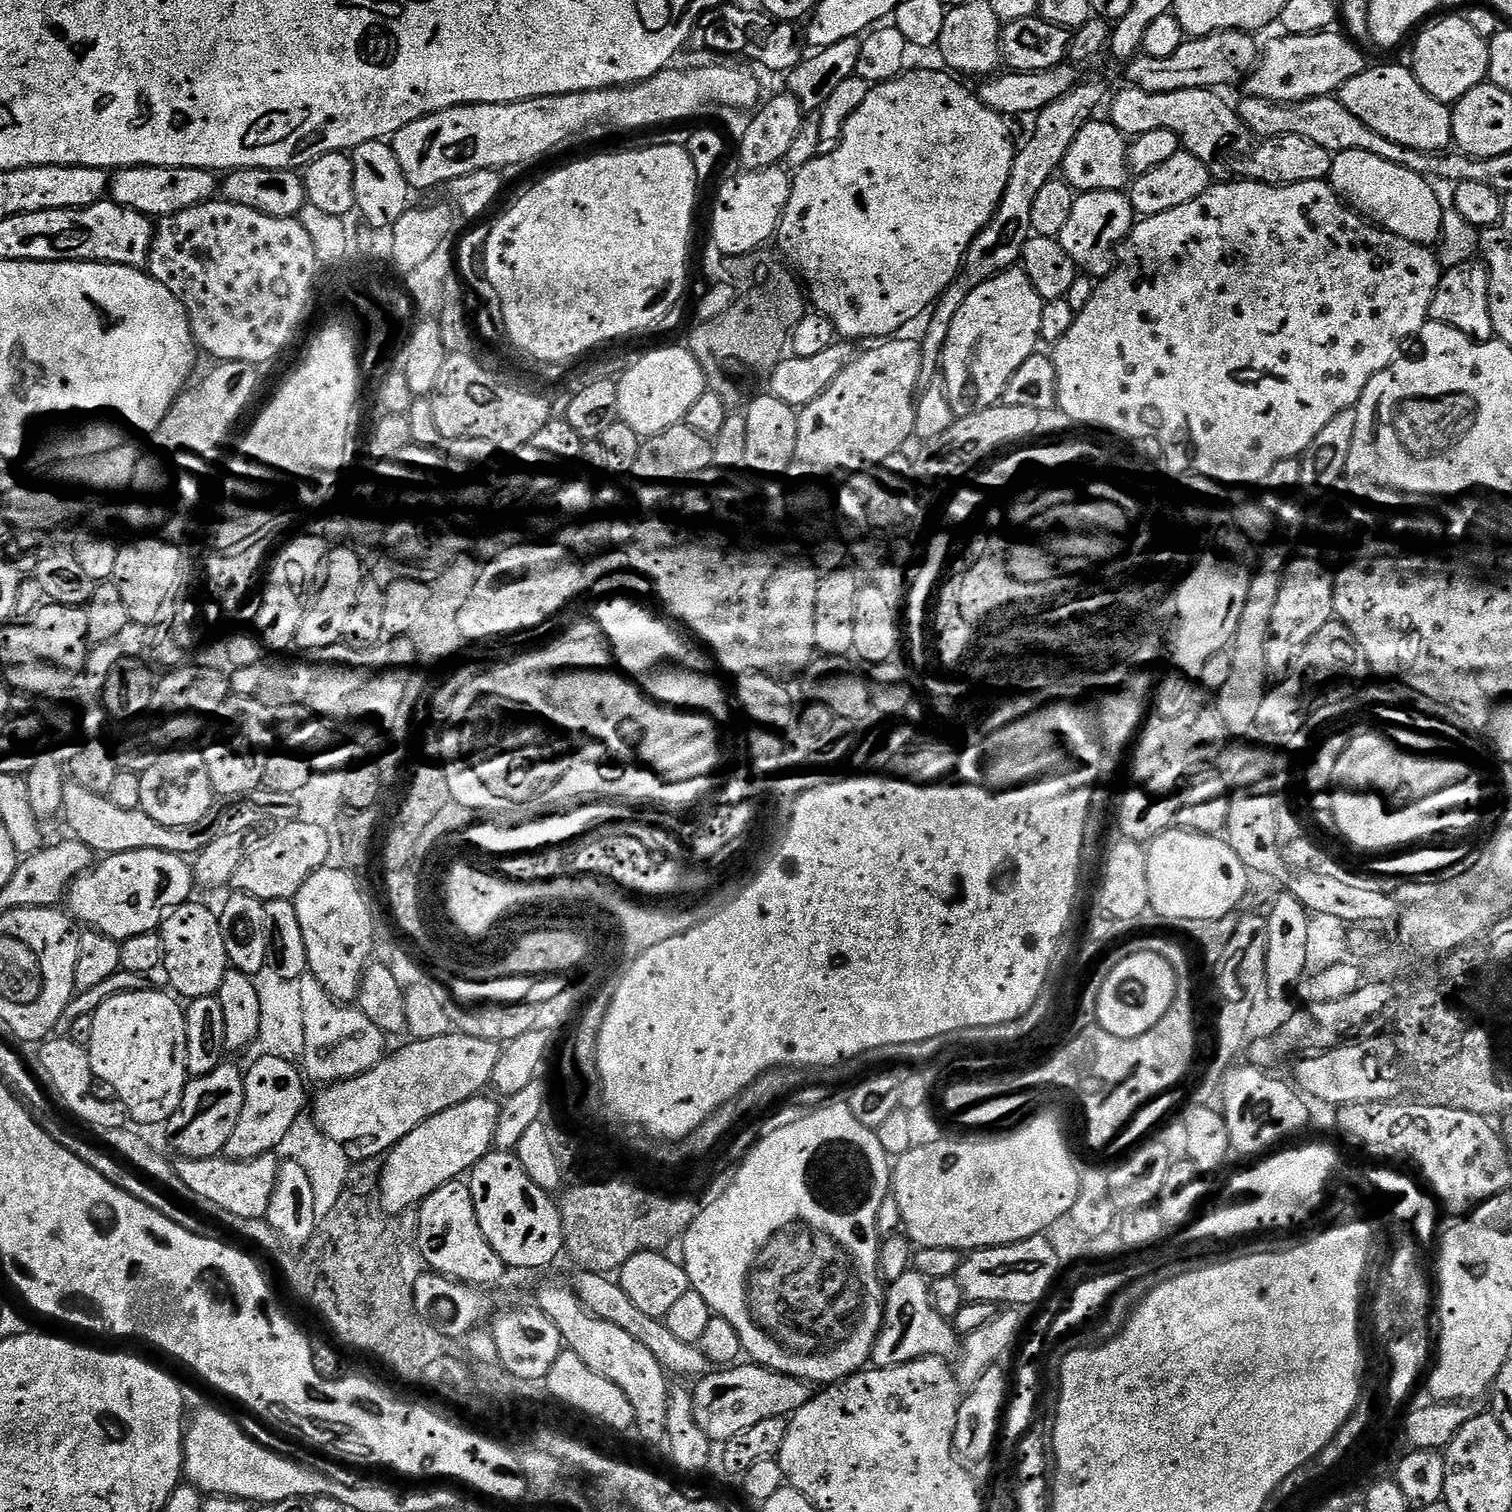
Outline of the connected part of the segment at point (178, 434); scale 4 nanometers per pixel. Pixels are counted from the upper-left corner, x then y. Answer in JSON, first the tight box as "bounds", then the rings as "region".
{"bounds":[150,360,261,454],"region":[[[221,360],[215,367],[197,388],[189,387],[181,392],[170,410],[166,410],[166,418],[150,434],[154,447],[209,454],[227,438],[260,384],[261,369],[246,360]]]}

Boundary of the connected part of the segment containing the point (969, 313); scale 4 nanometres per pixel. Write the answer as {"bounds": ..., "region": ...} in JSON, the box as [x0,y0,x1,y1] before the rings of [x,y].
{"bounds":[942,267,1045,414],"region":[[[1023,267],[1007,268],[994,278],[982,282],[962,302],[962,310],[954,314],[950,322],[950,338],[946,338],[944,358],[942,361],[942,379],[952,408],[958,414],[967,414],[981,406],[1001,403],[1006,390],[1006,382],[1010,382],[1014,370],[1026,362],[1041,343],[1040,327],[1042,326],[1042,306],[1045,300],[1030,282]]]}

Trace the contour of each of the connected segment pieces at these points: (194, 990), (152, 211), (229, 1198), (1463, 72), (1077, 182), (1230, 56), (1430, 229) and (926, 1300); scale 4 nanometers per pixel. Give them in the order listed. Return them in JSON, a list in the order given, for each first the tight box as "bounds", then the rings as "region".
[{"bounds":[158,902,230,1001],"region":[[[189,902],[178,906],[173,912],[169,912],[168,917],[164,919],[164,923],[158,929],[164,943],[163,975],[168,975],[168,980],[172,983],[173,988],[171,991],[180,998],[188,996],[189,1001],[197,1000],[203,996],[216,996],[222,986],[222,978],[230,970],[226,942],[222,942],[219,915],[215,911],[211,912],[206,905],[196,903]]]},{"bounds":[108,166,218,218],"region":[[[134,166],[118,168],[109,175],[108,196],[115,204],[159,218],[176,214],[195,204],[205,204],[218,192],[217,173],[207,168],[186,166]]]},{"bounds":[174,1152,281,1219],"region":[[[267,1152],[253,1160],[229,1160],[220,1156],[205,1160],[180,1158],[175,1161],[174,1176],[182,1181],[189,1193],[192,1191],[197,1196],[197,1201],[214,1202],[214,1206],[222,1206],[239,1217],[262,1219],[270,1207],[281,1161],[276,1152]]]},{"bounds":[1410,15,1488,106],"region":[[[1448,15],[1452,16],[1445,20],[1433,19],[1424,26],[1429,28],[1419,29],[1420,37],[1412,48],[1410,67],[1426,94],[1452,106],[1467,92],[1474,90],[1474,86],[1488,80],[1488,40],[1480,36],[1478,30],[1464,20],[1463,15]]]},{"bounds":[1062,118,1130,193],"region":[[[1093,118],[1082,130],[1078,130],[1078,138],[1070,142],[1070,150],[1066,150],[1066,158],[1062,165],[1063,179],[1077,193],[1082,192],[1119,192],[1130,184],[1129,137],[1125,136],[1107,119]]]},{"bounds":[1126,28,1261,92],"region":[[[1235,28],[1225,32],[1215,32],[1209,36],[1185,39],[1184,44],[1178,46],[1178,50],[1174,50],[1174,54],[1170,58],[1150,58],[1143,54],[1135,56],[1133,60],[1127,61],[1126,64],[1126,68],[1128,68],[1127,83],[1148,92],[1194,90],[1195,88],[1223,89],[1223,84],[1232,84],[1235,80],[1237,82],[1243,81],[1248,73],[1255,68],[1261,53],[1258,44],[1256,48],[1256,39],[1257,37],[1253,33],[1239,32]]]},{"bounds":[1328,150,1446,246],"region":[[[1346,150],[1333,155],[1328,180],[1349,208],[1387,232],[1398,234],[1398,238],[1429,246],[1441,239],[1446,208],[1444,204],[1440,205],[1435,190],[1427,184],[1429,181],[1425,177],[1394,162],[1386,162],[1386,158],[1378,158],[1378,154],[1370,154],[1366,150]]]},{"bounds":[871,1270,958,1368],"region":[[[910,1270],[898,1278],[898,1282],[887,1285],[886,1299],[884,1302],[884,1325],[874,1342],[871,1363],[878,1368],[893,1368],[895,1364],[905,1364],[911,1360],[920,1360],[924,1356],[938,1356],[941,1358],[952,1358],[958,1352],[958,1333],[942,1314],[934,1308],[932,1301],[932,1289],[929,1281],[920,1272]]]}]

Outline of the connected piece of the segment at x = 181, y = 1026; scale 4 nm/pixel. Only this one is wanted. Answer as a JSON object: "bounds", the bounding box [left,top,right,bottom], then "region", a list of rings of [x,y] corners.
{"bounds":[86,990,190,1125],"region":[[[145,990],[143,992],[118,994],[114,998],[106,998],[106,1002],[102,1002],[102,1006],[98,1006],[98,1010],[91,1015],[92,1021],[94,1022],[94,1030],[90,1030],[90,1042],[86,1047],[88,1050],[88,1057],[90,1058],[93,1077],[95,1077],[99,1083],[101,1080],[106,1087],[112,1088],[111,1095],[124,1103],[129,1117],[131,1117],[135,1123],[137,1120],[140,1124],[167,1125],[168,1119],[179,1110],[180,1103],[184,1097],[184,1088],[188,1085],[190,1079],[188,1067],[186,1066],[186,1012],[182,1007],[181,1001],[177,999],[175,995],[169,994],[167,991],[165,992],[166,993]]]}

